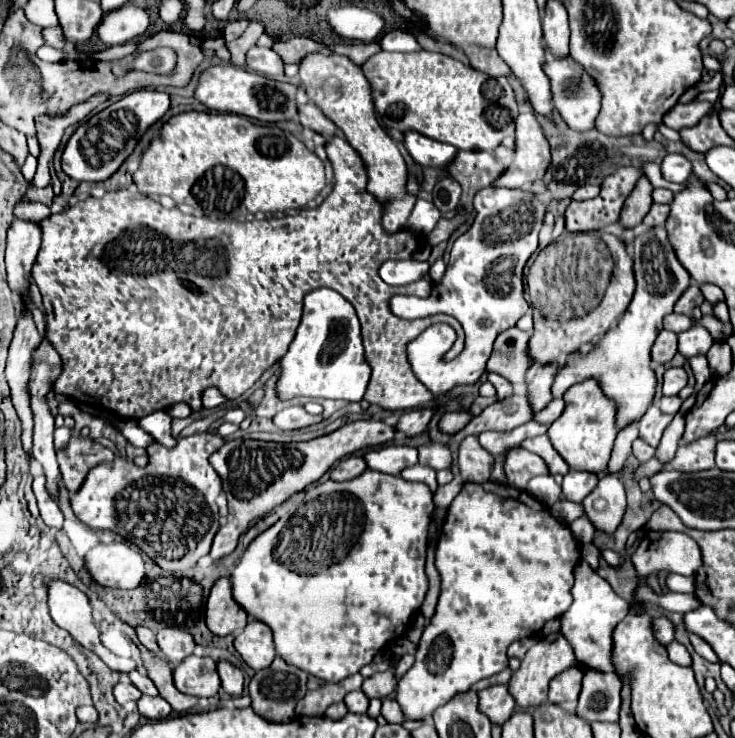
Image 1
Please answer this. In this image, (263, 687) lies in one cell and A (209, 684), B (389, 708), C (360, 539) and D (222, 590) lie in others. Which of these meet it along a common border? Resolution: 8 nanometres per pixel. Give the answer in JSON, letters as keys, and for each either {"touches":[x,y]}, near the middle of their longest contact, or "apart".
{"A":"apart","B":"apart","C":{"touches":[292,664]},"D":"apart"}

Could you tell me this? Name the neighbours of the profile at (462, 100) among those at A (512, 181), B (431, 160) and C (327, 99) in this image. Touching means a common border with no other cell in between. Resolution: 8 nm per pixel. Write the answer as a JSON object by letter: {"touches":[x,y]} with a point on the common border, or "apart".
{"A":{"touches":[515,121]},"B":{"touches":[432,139]},"C":{"touches":[372,97]}}

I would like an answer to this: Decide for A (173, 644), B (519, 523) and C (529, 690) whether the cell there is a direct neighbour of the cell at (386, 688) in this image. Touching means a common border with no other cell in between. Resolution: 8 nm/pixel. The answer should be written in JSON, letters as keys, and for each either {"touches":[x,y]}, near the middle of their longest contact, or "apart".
{"A":"apart","B":{"touches":[396,686]},"C":"apart"}

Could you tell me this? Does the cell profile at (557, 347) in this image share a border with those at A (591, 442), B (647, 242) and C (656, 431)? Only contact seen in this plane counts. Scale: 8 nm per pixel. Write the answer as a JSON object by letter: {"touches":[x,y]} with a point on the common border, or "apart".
{"A":"apart","B":{"touches":[634,278]},"C":"apart"}

